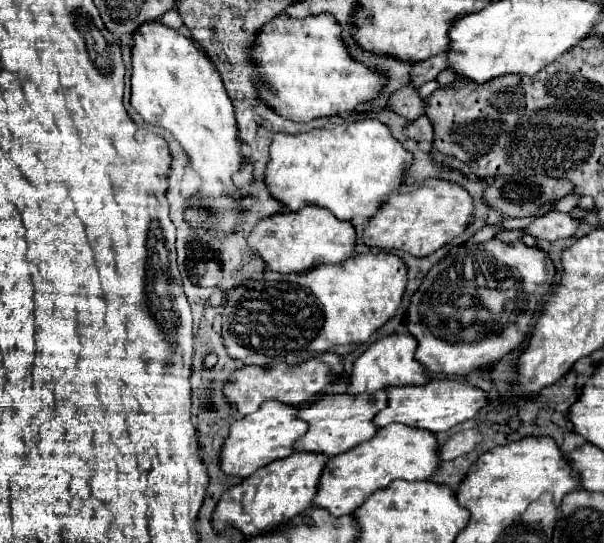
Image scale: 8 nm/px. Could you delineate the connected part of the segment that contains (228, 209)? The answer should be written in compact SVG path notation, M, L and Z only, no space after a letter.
M148 21L148 25L140 25L140 29L132 33L132 79L130 81L132 81L132 99L130 99L132 107L142 115L146 123L170 131L180 141L186 155L190 157L190 167L202 177L200 193L194 199L190 199L192 209L186 211L188 221L200 229L206 227L208 233L212 235L226 237L228 233L232 233L240 215L238 205L242 195L232 183L232 175L244 167L244 157L242 157L242 143L238 139L232 101L206 49L200 49L190 37L186 37L186 33L170 29L162 21Z

